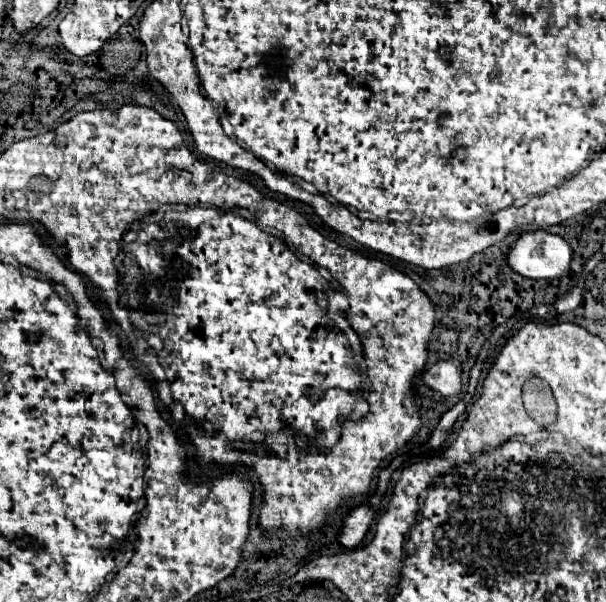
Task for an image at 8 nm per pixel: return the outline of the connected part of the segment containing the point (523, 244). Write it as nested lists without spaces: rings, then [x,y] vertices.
[[[547,231],[521,233],[507,255],[509,267],[529,279],[559,279],[569,273],[571,259],[571,245],[563,237]]]

